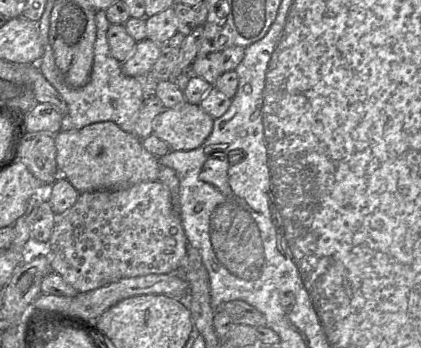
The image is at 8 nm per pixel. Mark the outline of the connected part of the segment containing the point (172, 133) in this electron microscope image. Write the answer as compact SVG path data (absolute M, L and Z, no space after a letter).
M187 101L165 109L153 121L153 134L166 142L172 151L190 151L198 148L210 135L214 119L199 104Z

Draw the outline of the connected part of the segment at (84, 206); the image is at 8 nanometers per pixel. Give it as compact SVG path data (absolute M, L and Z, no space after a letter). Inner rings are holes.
M141 182L127 189L118 191L98 190L80 193L76 203L64 214L55 215L55 226L49 239L50 252L47 255L53 272L59 274L65 282L73 286L78 293L85 293L124 278L144 276L148 274L169 274L184 270L188 241L181 218L172 207L171 195L166 186L159 182Z

